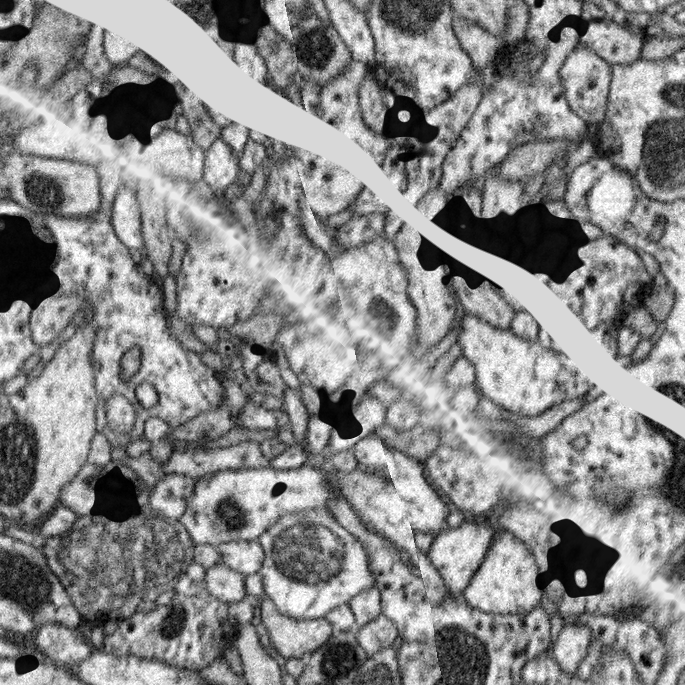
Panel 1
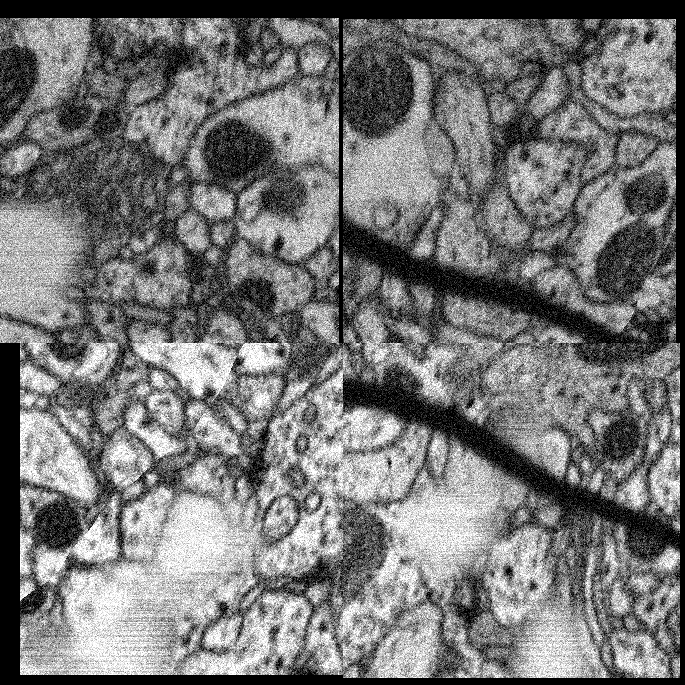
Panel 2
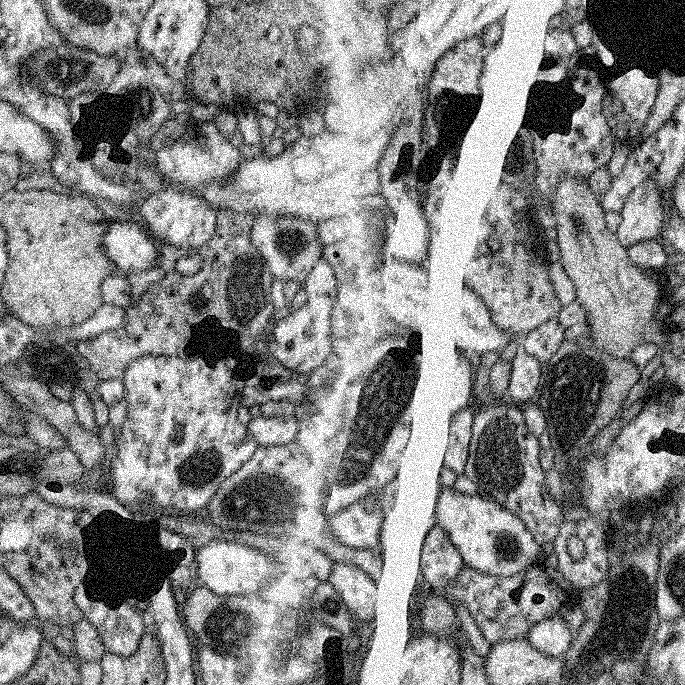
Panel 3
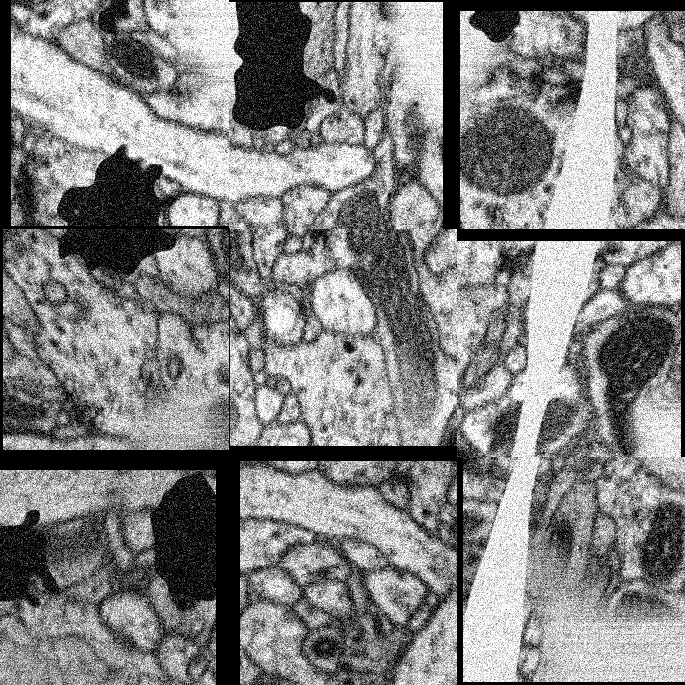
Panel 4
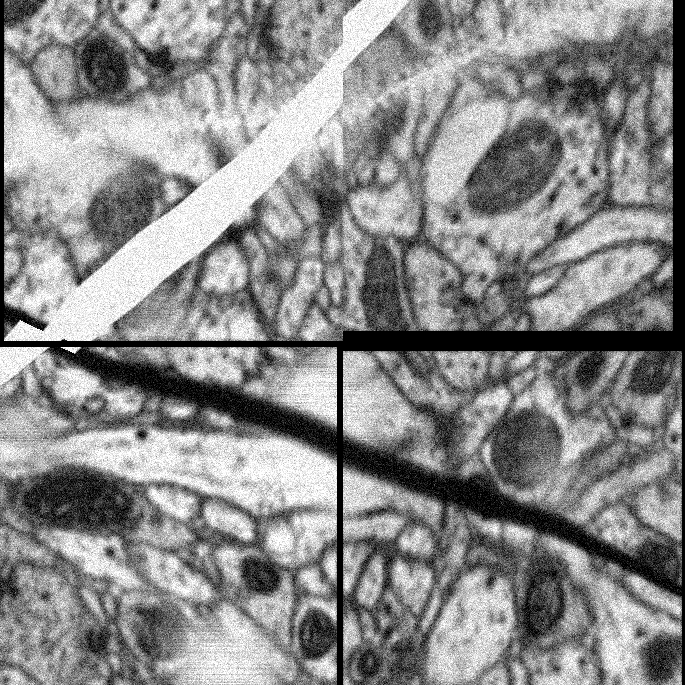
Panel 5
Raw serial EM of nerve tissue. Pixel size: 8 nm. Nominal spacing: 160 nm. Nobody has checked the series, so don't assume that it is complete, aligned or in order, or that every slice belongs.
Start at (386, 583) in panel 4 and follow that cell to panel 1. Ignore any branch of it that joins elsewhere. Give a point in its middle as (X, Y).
(457, 553)

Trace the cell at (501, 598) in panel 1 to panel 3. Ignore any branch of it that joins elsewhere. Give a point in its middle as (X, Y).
(492, 541)

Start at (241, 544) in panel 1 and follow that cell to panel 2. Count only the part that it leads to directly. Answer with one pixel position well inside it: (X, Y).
(217, 204)

